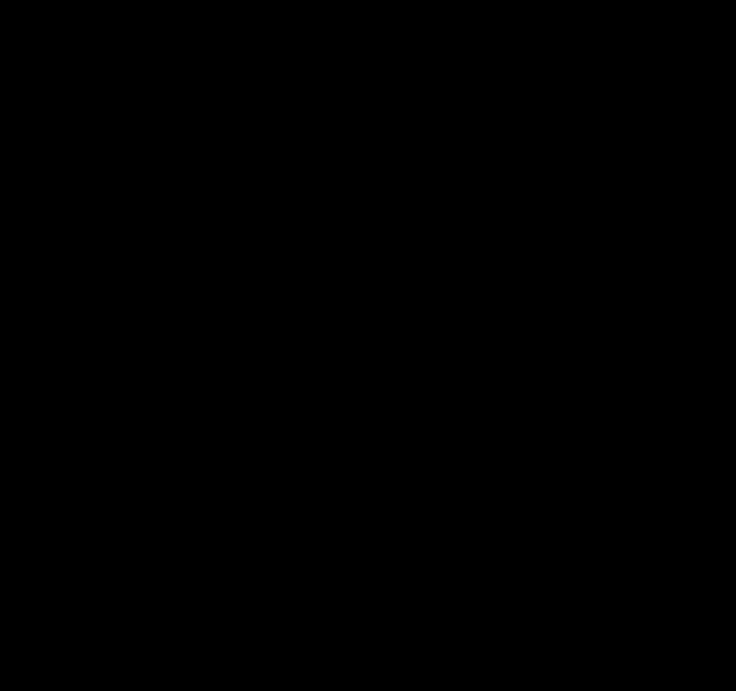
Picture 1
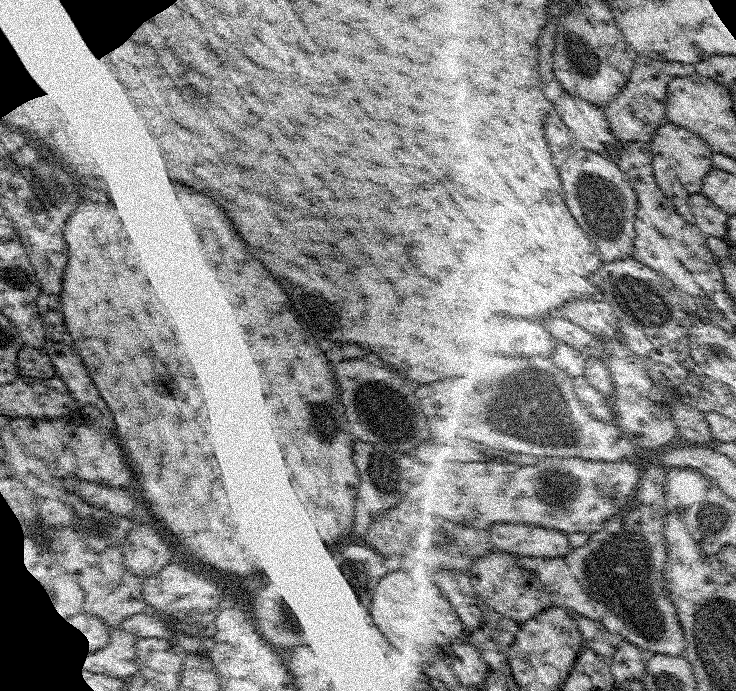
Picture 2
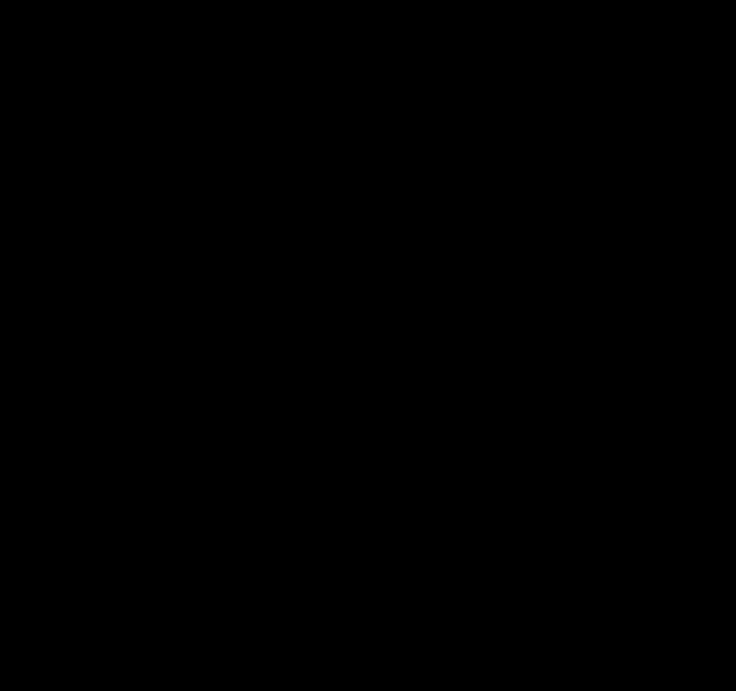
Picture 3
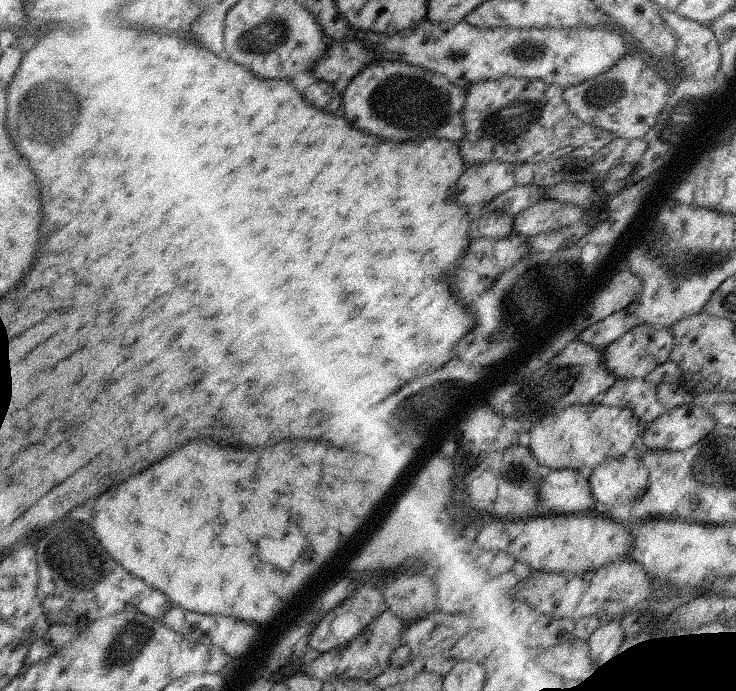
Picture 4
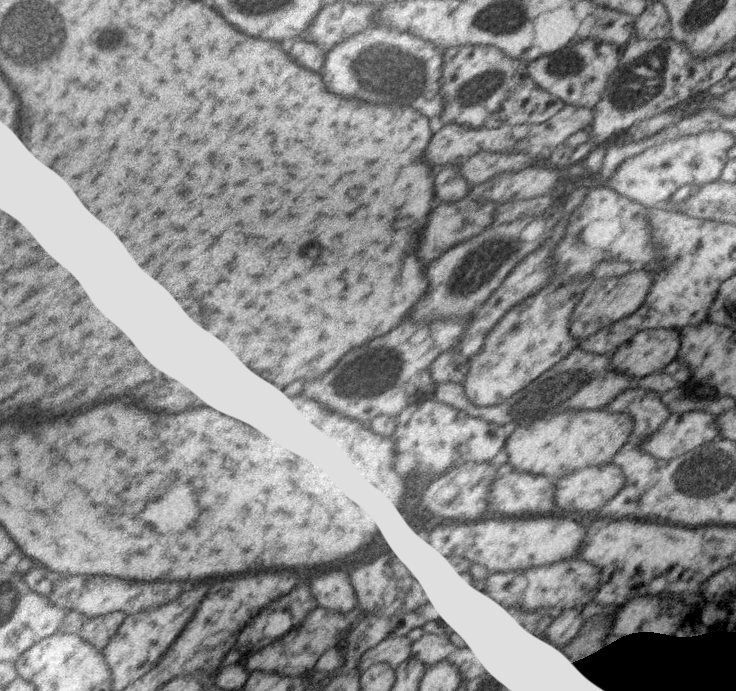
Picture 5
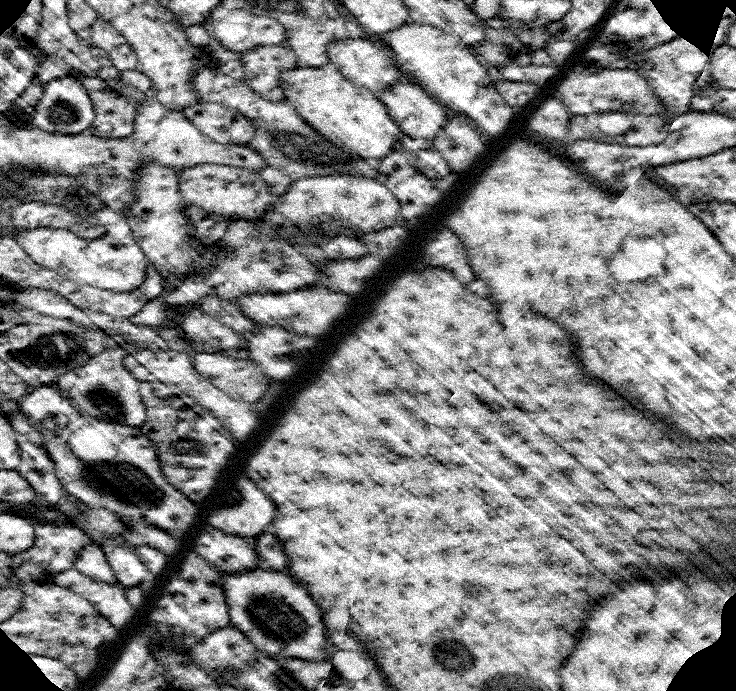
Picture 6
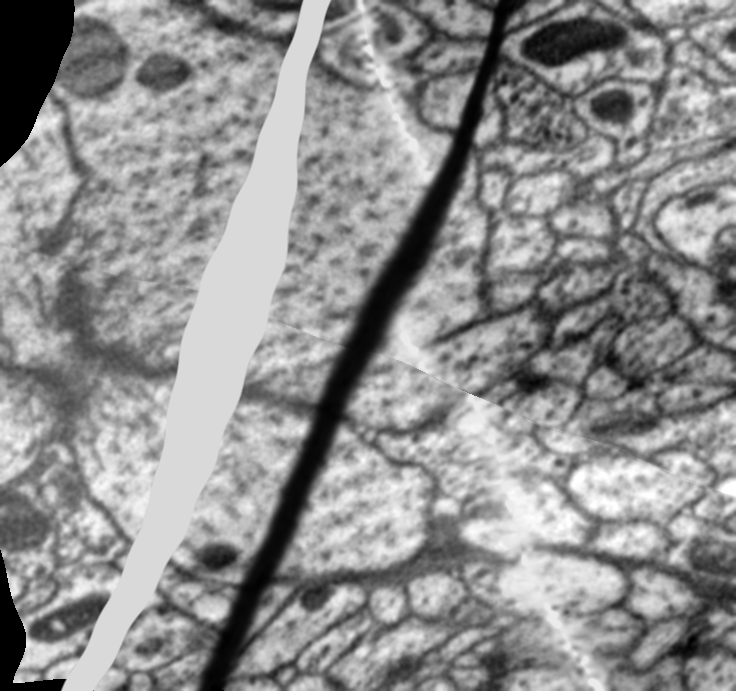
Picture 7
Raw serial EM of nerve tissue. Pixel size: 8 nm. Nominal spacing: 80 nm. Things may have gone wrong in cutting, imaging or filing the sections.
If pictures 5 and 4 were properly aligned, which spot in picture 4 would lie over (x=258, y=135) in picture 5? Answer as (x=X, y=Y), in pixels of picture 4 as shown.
(x=288, y=179)

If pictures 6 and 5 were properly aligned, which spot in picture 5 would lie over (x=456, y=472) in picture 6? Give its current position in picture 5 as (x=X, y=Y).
(x=219, y=187)

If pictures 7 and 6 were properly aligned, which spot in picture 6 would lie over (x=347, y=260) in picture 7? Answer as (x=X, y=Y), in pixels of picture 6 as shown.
(x=443, y=454)

